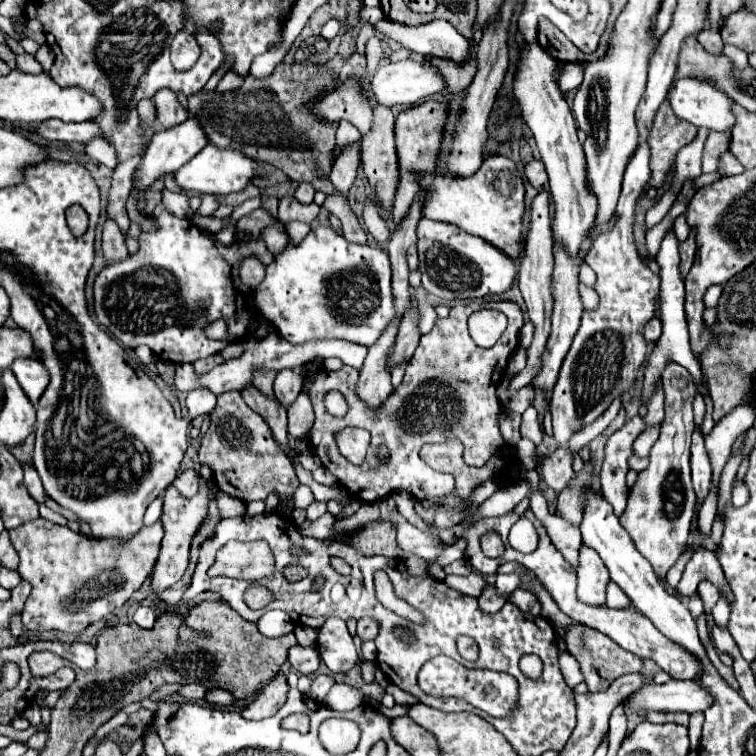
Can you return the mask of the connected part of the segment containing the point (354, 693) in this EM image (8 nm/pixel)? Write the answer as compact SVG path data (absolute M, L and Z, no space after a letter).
M335 683L325 697L325 705L335 711L351 711L363 703L365 703L365 695L345 683Z

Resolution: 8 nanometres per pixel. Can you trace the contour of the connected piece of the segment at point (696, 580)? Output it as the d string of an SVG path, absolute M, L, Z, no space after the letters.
M695 549L691 561L687 563L685 567L685 573L677 585L677 591L681 597L689 597L695 593L697 585L703 581L703 579L709 579L711 583L715 583L723 593L727 593L727 599L729 603L733 601L731 597L731 589L723 577L723 569L715 557L713 551L709 549Z

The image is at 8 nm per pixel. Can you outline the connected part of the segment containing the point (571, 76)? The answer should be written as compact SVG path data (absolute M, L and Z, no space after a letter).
M563 63L563 73L559 77L559 87L567 91L573 91L583 81L583 63Z

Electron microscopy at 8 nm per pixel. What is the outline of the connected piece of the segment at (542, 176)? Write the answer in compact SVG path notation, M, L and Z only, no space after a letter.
M531 161L525 167L525 177L535 189L541 189L547 185L547 171L545 171L545 165L541 161Z

